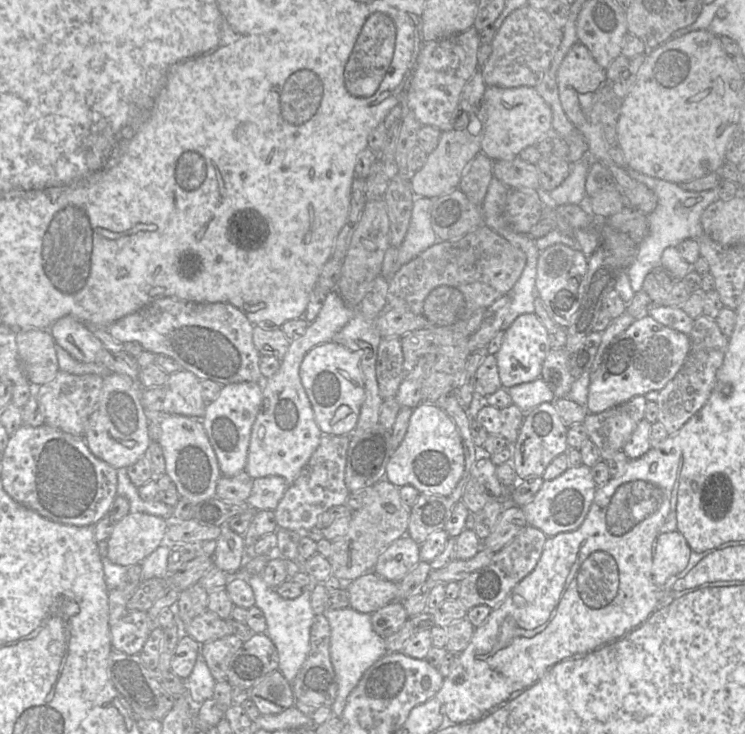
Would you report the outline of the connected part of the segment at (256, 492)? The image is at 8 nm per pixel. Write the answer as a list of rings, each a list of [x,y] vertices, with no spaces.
[[[266,476],[253,480],[247,503],[257,511],[274,511],[290,485],[281,476]]]

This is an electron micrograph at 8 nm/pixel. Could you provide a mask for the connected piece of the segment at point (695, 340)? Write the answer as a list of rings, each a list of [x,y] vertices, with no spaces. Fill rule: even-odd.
[[[701,315],[694,319],[690,338],[690,350],[682,368],[676,376],[659,391],[658,421],[668,435],[676,434],[690,418],[698,413],[708,402],[717,383],[717,373],[721,368],[728,347],[729,338],[720,330],[715,319]]]

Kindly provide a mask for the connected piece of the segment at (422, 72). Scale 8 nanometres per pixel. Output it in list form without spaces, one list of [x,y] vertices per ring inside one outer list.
[[[474,27],[423,43],[406,91],[407,109],[421,125],[434,126],[442,132],[452,128],[462,91],[478,70],[477,51],[480,45],[478,31]]]

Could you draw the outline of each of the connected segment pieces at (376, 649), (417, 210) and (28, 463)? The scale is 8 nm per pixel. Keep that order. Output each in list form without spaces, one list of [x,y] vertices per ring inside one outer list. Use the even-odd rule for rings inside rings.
[[[350,607],[328,609],[324,612],[330,626],[330,658],[338,683],[338,693],[331,710],[341,718],[348,696],[357,686],[364,673],[386,655],[385,640],[372,628],[371,616]]]
[[[415,197],[410,224],[402,244],[397,248],[394,265],[396,273],[403,265],[419,256],[431,246],[444,242],[435,234],[431,223],[433,199]]]
[[[43,424],[21,427],[12,435],[1,455],[1,482],[7,496],[38,515],[59,524],[94,526],[106,516],[117,494],[117,469],[97,458],[83,437]]]

